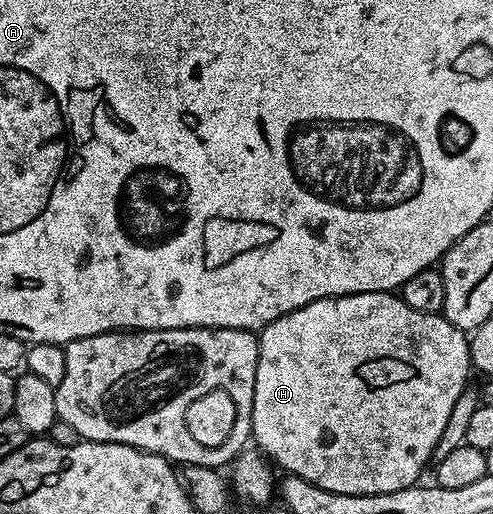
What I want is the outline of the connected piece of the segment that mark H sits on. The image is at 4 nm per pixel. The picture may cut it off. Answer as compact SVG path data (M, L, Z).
M380 289L377 292L343 292L338 296L318 298L315 302L268 322L258 339L259 359L251 413L251 437L254 445L280 471L287 470L283 472L303 478L309 484L317 484L317 488L325 488L329 492L384 494L416 485L420 481L419 473L426 466L428 469L431 453L435 451L437 440L441 440L441 432L445 432L445 423L449 420L449 412L453 412L453 404L457 404L457 396L468 389L467 377L473 374L471 343L464 331L458 330L442 313L417 312L417 308L409 308L409 304L405 304L398 293Z

